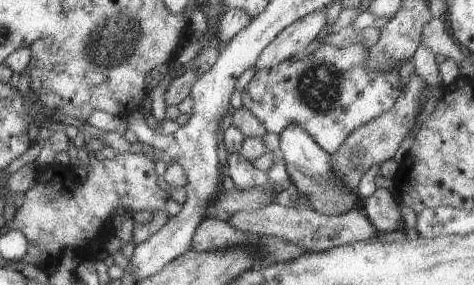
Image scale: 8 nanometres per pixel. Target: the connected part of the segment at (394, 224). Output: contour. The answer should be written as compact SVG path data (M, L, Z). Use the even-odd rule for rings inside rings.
M376 187L376 190L370 197L363 199L368 223L380 232L398 230L403 219L401 211L398 211L398 204L394 204L394 199L384 188Z

